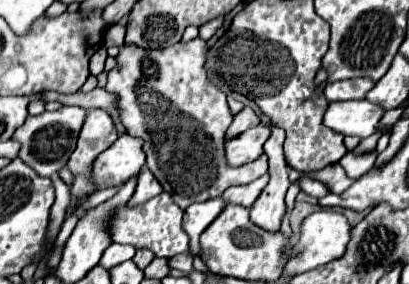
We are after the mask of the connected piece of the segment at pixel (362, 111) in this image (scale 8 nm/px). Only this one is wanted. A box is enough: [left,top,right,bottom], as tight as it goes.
[325,99,391,137]

